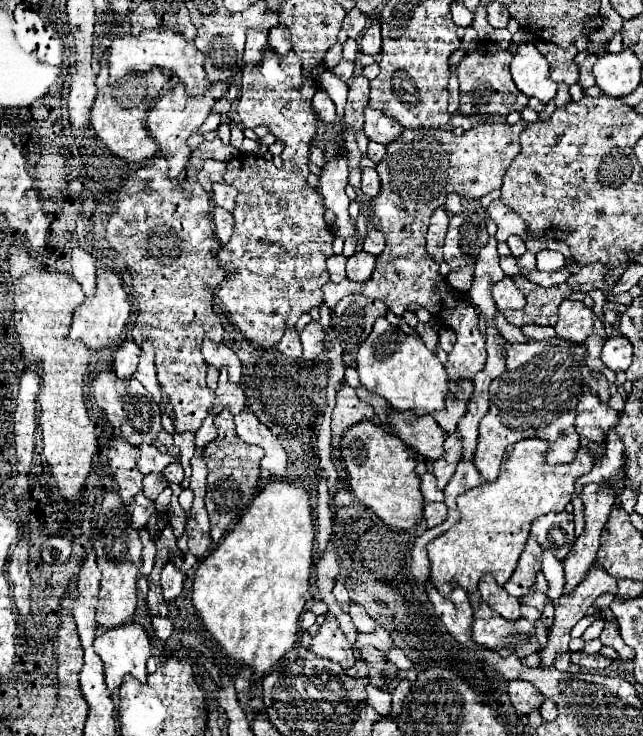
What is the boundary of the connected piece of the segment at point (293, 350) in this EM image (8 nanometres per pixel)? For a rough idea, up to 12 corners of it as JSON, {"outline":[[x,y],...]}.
{"outline":[[288,328],[278,350],[290,358],[302,356],[296,328]]}

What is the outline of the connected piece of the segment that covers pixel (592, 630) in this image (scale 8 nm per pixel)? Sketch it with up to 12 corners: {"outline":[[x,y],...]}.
{"outline":[[602,618],[594,620],[581,638],[587,642],[600,636],[604,628]]}

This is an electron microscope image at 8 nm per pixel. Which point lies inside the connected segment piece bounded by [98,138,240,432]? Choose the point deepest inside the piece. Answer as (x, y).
(161, 242)

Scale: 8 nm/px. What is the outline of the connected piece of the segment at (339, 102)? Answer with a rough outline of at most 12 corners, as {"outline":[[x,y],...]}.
{"outline":[[325,69],[316,78],[335,104],[344,129],[348,87]]}

